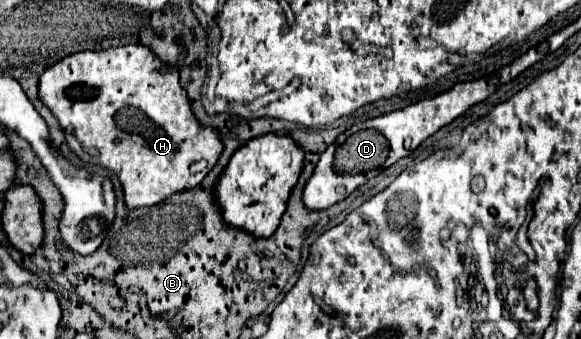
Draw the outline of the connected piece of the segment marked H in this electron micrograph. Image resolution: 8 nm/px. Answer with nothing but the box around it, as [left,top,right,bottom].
[39,45,223,209]

